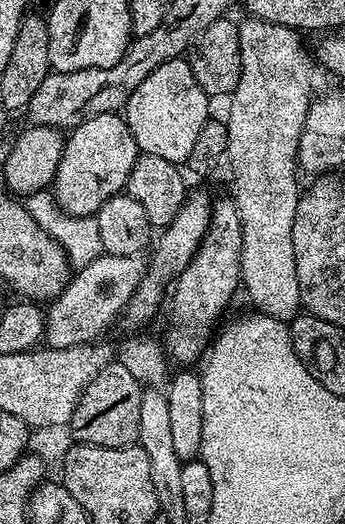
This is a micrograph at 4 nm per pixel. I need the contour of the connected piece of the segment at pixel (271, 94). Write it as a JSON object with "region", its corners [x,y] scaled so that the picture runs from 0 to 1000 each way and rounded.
{"region":[[[710,34],[710,44],[693,46],[696,84],[701,86],[701,139],[690,147],[690,162],[667,176],[661,197],[661,219],[655,233],[661,239],[661,294],[655,298],[658,317],[672,317],[672,365],[667,378],[690,391],[690,406],[701,414],[701,513],[696,515],[696,536],[704,561],[719,561],[725,576],[742,584],[739,592],[751,599],[774,601],[783,607],[843,613],[872,599],[875,580],[870,576],[870,546],[864,544],[864,521],[852,506],[852,460],[846,458],[846,439],[852,437],[852,414],[870,389],[875,357],[858,351],[858,334],[864,336],[864,305],[858,286],[875,261],[875,246],[887,231],[893,202],[904,197],[910,176],[904,176],[904,128],[910,130],[910,113],[881,92],[872,61],[849,52],[786,44],[768,36]]]}

